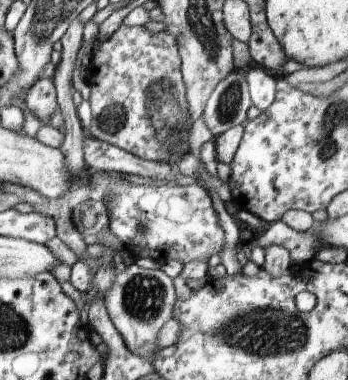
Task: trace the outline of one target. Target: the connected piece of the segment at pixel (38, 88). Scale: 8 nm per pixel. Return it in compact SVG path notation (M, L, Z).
M39 78L39 81L29 89L25 97L24 108L41 121L42 124L49 123L49 120L57 111L57 101L55 101L55 87L53 80Z

